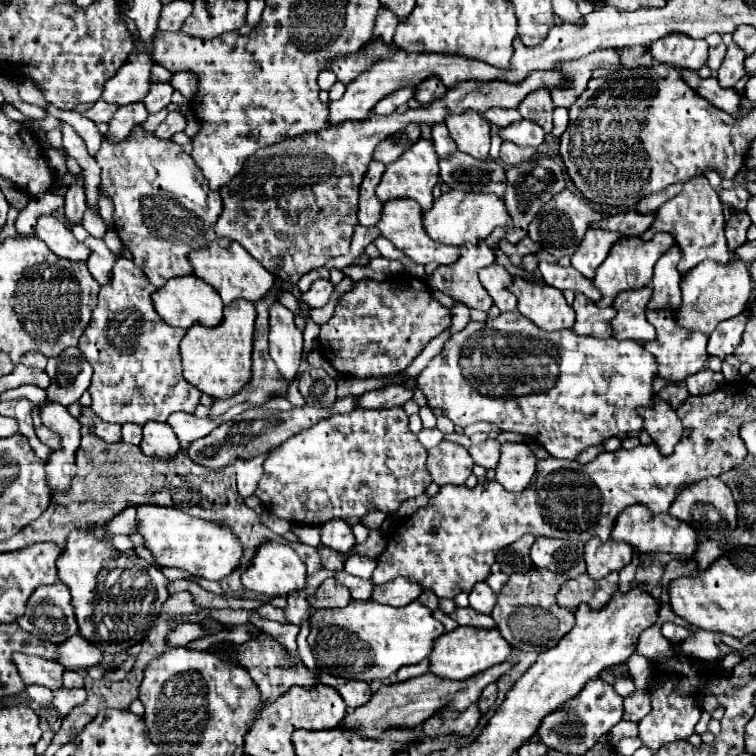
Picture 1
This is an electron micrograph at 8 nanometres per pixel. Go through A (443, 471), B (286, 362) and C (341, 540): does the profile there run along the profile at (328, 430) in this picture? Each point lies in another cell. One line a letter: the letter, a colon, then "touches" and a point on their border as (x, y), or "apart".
A: touches (427, 467)
B: apart
C: touches (331, 519)

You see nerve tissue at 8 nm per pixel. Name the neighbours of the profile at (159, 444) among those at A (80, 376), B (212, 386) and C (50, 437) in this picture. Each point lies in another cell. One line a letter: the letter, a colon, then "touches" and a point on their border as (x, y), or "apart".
A: apart
B: apart
C: apart

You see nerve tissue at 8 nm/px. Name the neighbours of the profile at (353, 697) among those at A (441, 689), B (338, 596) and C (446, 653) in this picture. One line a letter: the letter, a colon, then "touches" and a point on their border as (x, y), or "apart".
A: touches (361, 705)
B: apart
C: apart

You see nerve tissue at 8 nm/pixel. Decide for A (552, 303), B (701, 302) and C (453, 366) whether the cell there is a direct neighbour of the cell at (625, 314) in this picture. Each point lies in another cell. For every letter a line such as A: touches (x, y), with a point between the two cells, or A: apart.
A: apart
B: apart
C: touches (628, 338)

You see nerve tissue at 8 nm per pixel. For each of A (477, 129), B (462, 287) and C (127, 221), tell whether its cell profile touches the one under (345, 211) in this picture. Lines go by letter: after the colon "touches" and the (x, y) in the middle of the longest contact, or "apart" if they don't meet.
A: touches (461, 113)
B: apart
C: touches (215, 225)

